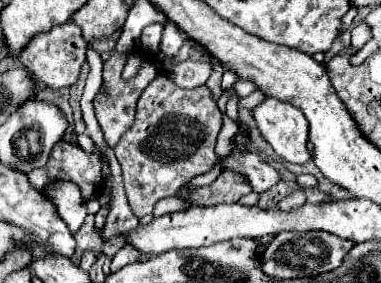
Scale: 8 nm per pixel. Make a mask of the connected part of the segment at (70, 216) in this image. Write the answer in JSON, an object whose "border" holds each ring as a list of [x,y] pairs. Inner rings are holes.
{"border":[[[54,182],[44,188],[44,194],[54,202],[58,216],[76,234],[86,218],[86,204],[82,202],[78,186],[70,182]]]}

